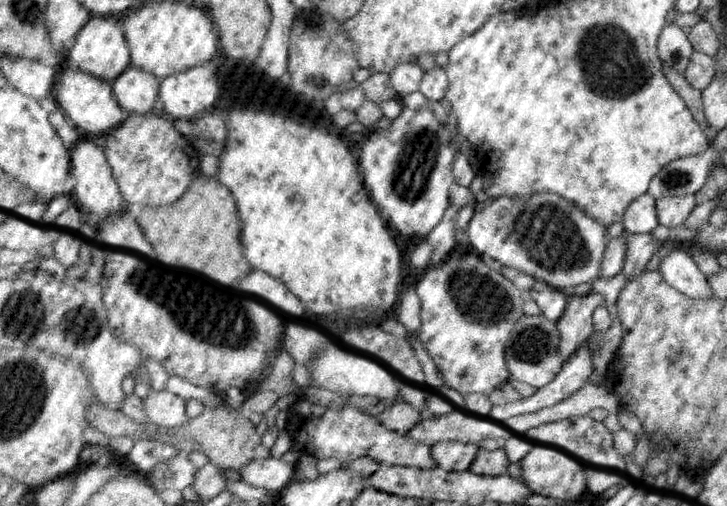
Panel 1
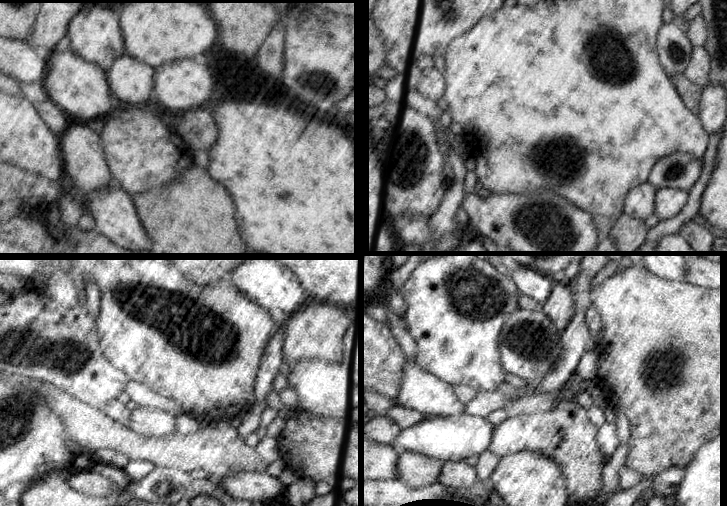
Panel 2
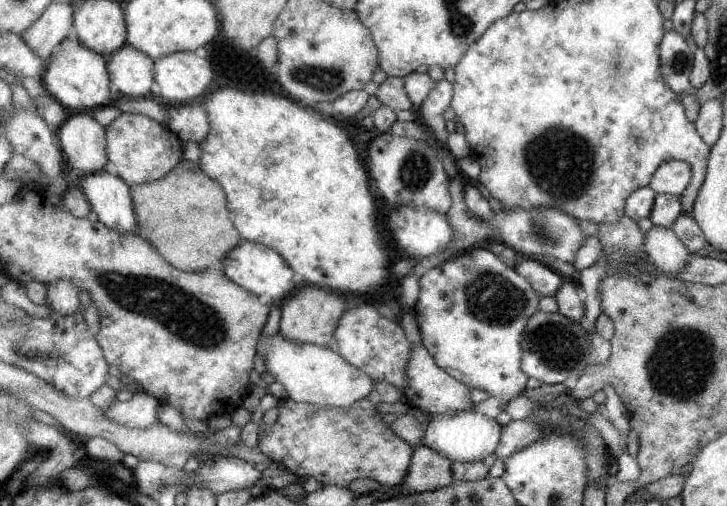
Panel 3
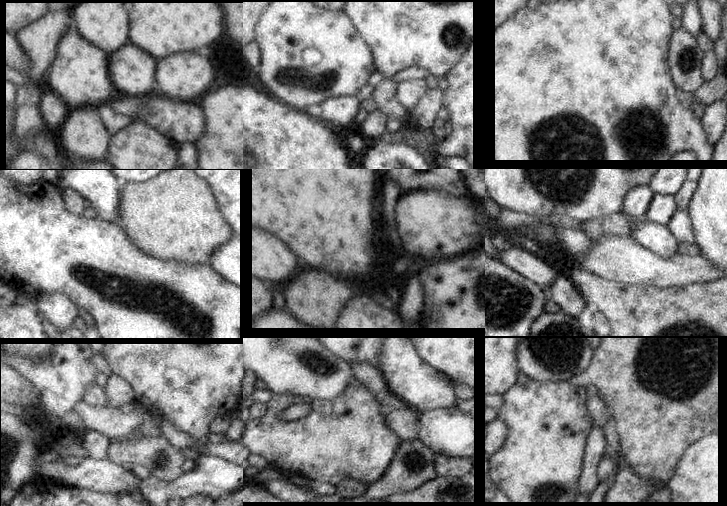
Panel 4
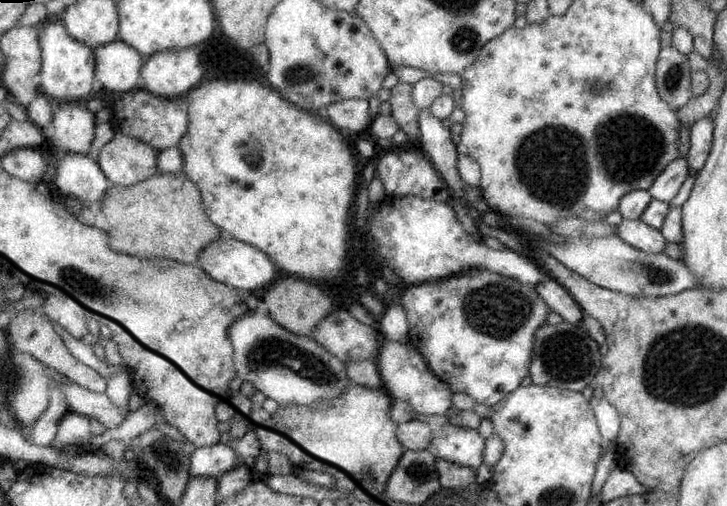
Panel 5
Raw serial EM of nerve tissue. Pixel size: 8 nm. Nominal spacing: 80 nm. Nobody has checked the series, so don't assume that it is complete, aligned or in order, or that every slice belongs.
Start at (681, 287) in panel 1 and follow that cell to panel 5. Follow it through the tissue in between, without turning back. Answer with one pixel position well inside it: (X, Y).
(635, 233)

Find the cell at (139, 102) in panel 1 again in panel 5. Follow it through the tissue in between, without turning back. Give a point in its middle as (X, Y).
(119, 67)

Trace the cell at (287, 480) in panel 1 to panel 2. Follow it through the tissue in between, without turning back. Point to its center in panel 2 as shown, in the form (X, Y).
(261, 489)

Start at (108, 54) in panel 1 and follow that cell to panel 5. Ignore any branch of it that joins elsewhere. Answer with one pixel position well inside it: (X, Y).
(95, 20)

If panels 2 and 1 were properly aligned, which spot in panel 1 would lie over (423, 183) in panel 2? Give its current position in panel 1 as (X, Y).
(428, 196)

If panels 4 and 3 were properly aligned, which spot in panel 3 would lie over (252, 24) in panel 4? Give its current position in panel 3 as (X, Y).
(264, 23)

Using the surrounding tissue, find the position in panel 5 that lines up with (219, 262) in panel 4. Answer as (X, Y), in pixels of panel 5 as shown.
(216, 268)

